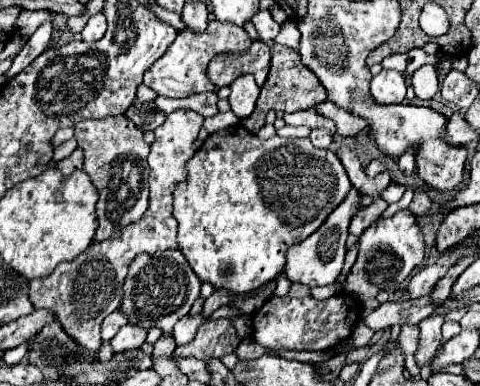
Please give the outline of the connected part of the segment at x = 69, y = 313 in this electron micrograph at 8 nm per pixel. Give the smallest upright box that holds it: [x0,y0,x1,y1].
[30,109,204,351]

